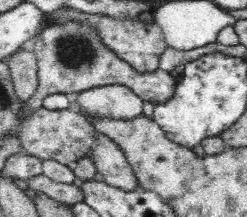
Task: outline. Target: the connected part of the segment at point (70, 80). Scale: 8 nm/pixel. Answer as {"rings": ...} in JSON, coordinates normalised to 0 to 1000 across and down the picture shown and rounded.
{"rings":[[[275,78],[202,101],[138,171],[134,244],[150,267],[158,415],[113,461],[117,498],[166,484],[174,442],[206,429],[296,447],[348,415],[441,392],[502,392],[587,465],[623,475],[684,447],[709,410],[709,364],[640,313],[623,332],[567,332],[470,235],[421,198],[405,115],[340,78]]]}

